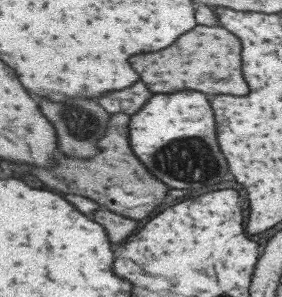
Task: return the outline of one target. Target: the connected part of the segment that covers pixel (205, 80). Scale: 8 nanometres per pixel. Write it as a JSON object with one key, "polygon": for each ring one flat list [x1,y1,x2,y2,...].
{"polygon":[[198,25,192,33,186,33,176,45,158,51,132,57,132,65,148,83,154,93,176,93,182,89,196,89,214,95,248,95,250,87,242,75,242,41,224,27]]}

